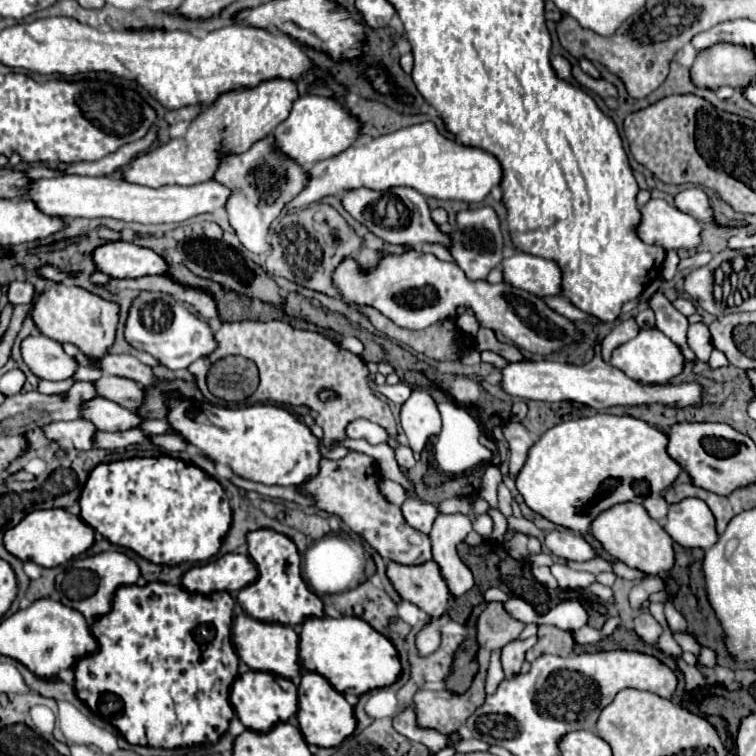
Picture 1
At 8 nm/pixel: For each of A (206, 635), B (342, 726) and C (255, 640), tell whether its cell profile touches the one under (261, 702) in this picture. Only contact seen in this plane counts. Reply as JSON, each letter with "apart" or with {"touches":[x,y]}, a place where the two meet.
{"A":{"touches":[229,695]},"B":{"touches":[297,702]},"C":{"touches":[271,672]}}

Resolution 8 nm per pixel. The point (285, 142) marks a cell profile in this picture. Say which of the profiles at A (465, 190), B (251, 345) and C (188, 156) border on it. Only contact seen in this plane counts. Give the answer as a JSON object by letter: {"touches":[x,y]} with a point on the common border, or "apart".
{"A":{"touches":[329,157]},"B":"apart","C":{"touches":[288,114]}}

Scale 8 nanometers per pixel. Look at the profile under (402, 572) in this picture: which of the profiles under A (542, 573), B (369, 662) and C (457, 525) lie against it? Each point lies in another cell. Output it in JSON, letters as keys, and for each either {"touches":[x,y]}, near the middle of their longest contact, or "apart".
{"A":"apart","B":"apart","C":{"touches":[444,578]}}

